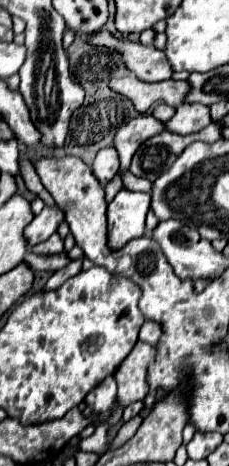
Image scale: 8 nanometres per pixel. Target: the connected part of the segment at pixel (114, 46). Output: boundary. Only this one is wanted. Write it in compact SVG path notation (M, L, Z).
M107 29L93 33L87 39L87 43L93 47L105 47L117 53L123 65L141 81L159 83L159 81L171 79L173 75L169 71L169 63L165 63L165 53L155 49L153 45L141 45L129 39L119 39L113 33L109 33Z

